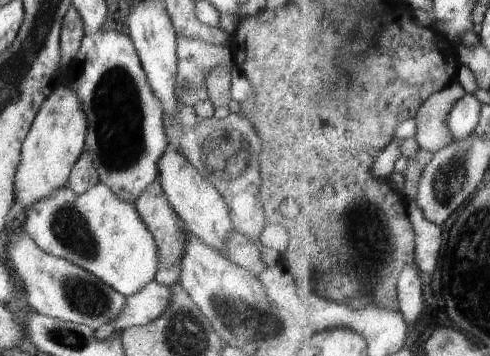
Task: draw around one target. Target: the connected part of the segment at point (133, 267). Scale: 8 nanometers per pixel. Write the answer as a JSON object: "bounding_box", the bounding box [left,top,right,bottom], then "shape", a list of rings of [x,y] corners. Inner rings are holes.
{"bounding_box":[21,183,159,297],"shape":[[[103,183],[79,195],[69,186],[53,190],[51,198],[35,202],[24,215],[21,228],[41,250],[91,272],[124,297],[137,294],[155,281],[159,255],[149,228],[139,218],[134,204],[119,200]]]}

